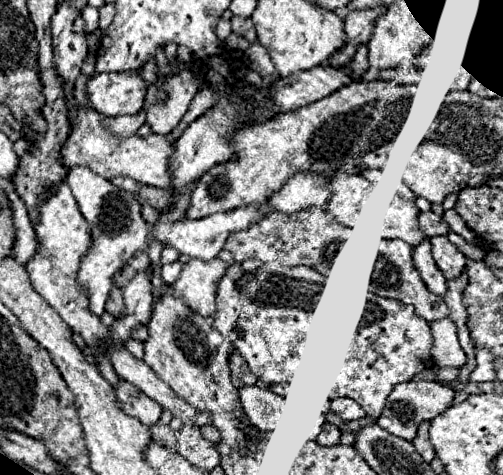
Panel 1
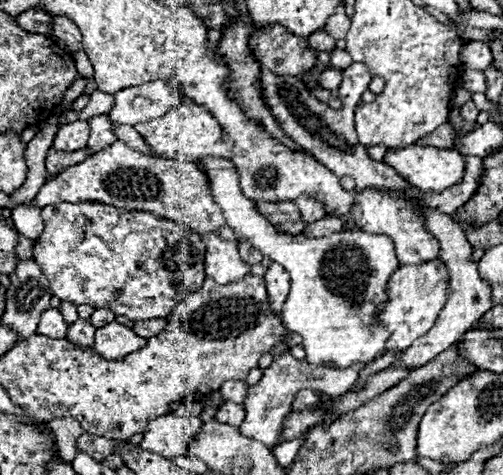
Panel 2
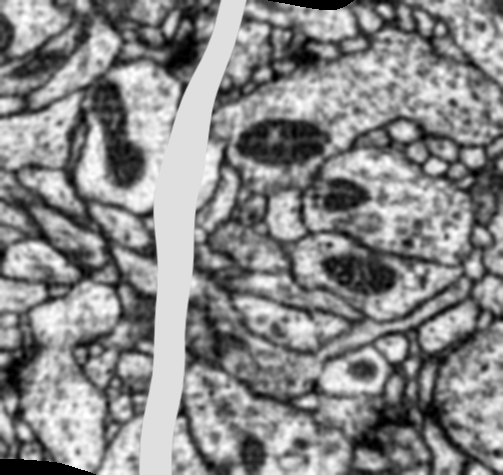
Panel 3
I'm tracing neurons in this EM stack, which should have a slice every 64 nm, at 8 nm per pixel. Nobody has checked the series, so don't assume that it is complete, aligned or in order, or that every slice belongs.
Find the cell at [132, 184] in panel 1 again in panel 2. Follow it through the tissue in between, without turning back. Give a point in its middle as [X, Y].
[324, 227]

